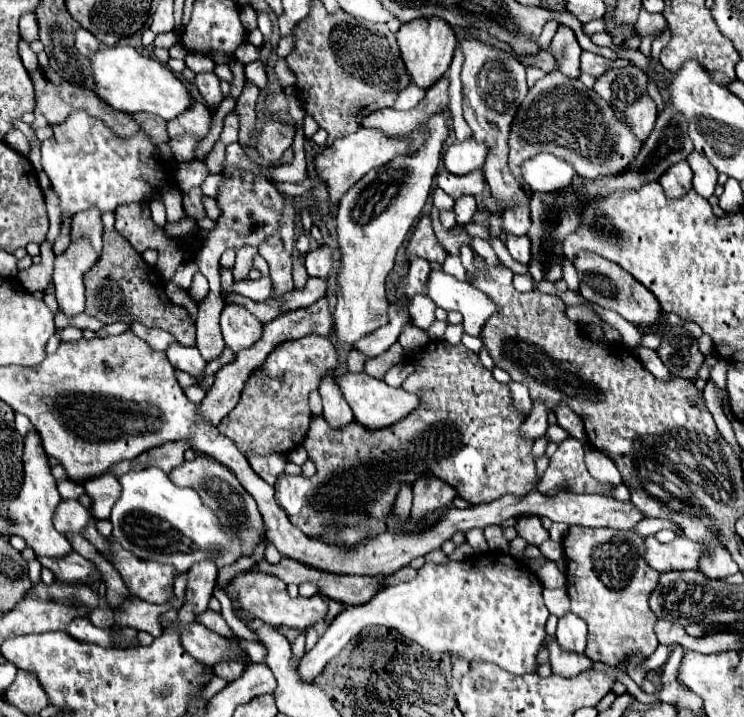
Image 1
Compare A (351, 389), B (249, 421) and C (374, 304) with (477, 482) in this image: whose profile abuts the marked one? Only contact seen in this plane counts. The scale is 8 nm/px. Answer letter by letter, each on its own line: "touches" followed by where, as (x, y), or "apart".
A: touches (399, 419)
B: touches (307, 430)
C: apart

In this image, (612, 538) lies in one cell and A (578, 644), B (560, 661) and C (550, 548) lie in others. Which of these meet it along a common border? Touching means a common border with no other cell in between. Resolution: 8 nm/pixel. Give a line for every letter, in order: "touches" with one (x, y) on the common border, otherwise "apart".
A: touches (586, 625)
B: touches (588, 656)
C: touches (564, 551)

